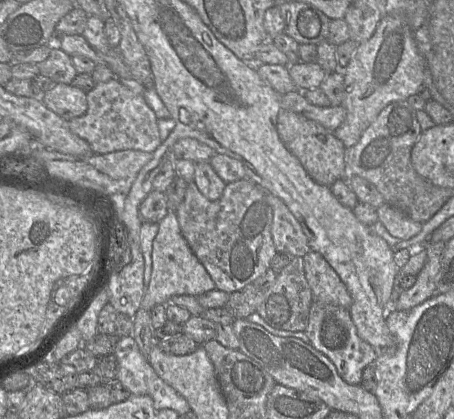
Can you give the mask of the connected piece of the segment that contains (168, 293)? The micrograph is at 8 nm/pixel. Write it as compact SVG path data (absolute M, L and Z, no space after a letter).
M175 212L168 214L158 223L159 229L153 240L152 248L152 274L148 288L140 304L140 308L133 317L133 338L138 344L141 353L148 356L158 340L151 321L151 310L158 304L168 304L173 296L189 295L199 296L205 292L216 289L211 276L190 249L182 235L178 218Z

